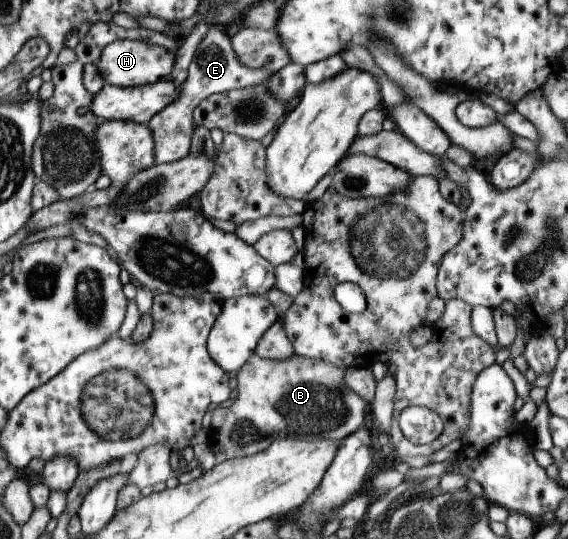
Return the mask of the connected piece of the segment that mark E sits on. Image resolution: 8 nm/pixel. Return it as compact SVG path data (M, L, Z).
M208 24L208 32L194 53L188 77L181 85L182 89L180 89L178 99L154 115L148 123L148 127L154 135L154 163L164 164L178 161L191 152L191 143L195 132L192 113L203 99L212 94L260 85L268 81L272 74L272 71L268 71L268 69L254 69L242 65L234 53L231 33L220 25Z

